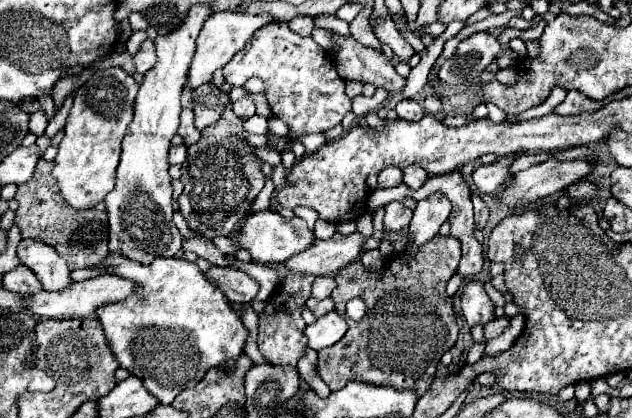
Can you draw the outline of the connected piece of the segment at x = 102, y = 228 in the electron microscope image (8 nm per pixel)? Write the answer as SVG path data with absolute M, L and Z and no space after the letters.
M40 160L34 176L18 186L16 200L20 202L20 208L16 210L16 224L22 230L22 238L36 238L52 248L58 250L58 254L66 260L70 270L76 268L90 268L98 264L108 254L108 218L106 212L100 212L96 208L92 210L74 210L64 202L58 184L52 176L54 162Z

